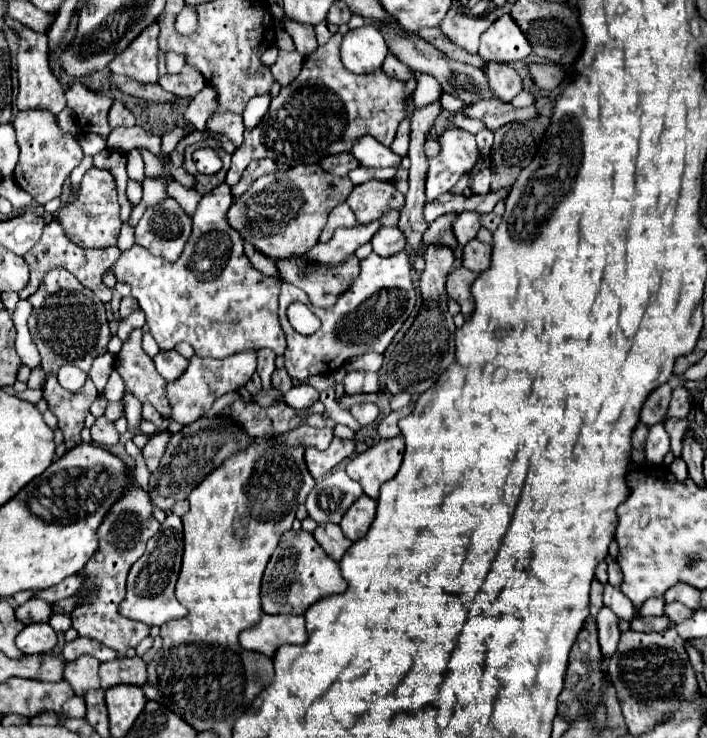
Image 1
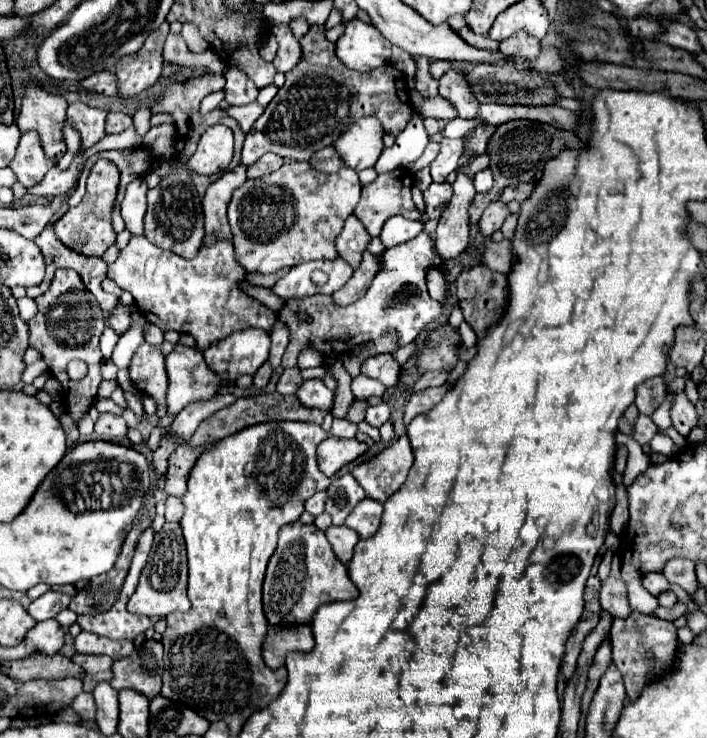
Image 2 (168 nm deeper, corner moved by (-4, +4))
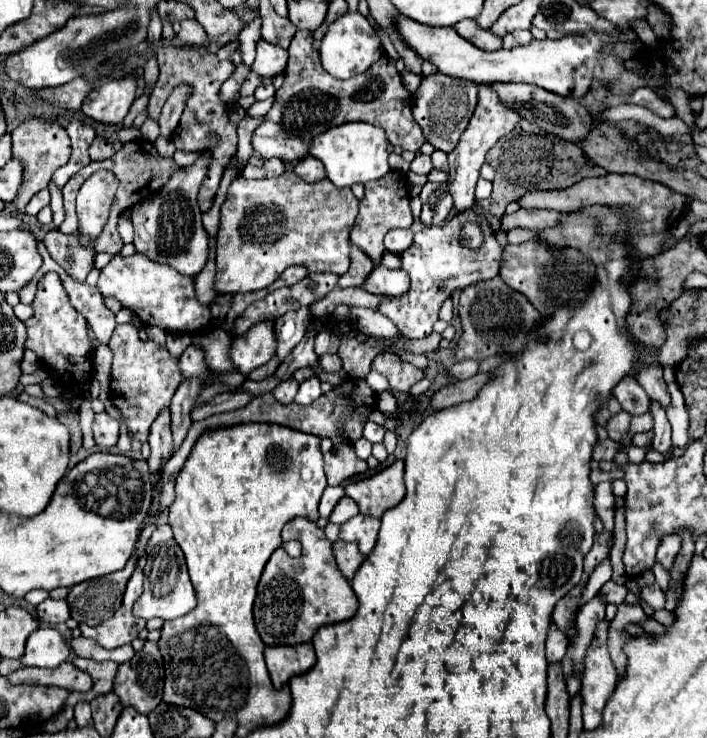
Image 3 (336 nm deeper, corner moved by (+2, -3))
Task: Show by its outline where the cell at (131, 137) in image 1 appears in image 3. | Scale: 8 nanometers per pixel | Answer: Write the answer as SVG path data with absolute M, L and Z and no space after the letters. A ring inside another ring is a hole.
M181 83L181 85L177 85L177 87L173 89L173 93L171 93L169 99L165 101L163 111L161 111L161 117L159 117L161 135L169 137L169 135L175 131L175 127L179 125L181 113L183 113L183 109L185 109L185 103L187 103L187 99L191 97L191 93L193 93L193 89L191 89L191 85L187 85L187 83Z

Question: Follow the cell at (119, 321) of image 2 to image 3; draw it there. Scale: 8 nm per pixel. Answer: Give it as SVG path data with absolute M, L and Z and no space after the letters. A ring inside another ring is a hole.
M117 325L115 333L109 341L109 349L113 351L111 365L111 401L121 413L121 421L127 425L129 433L145 443L149 435L151 423L159 417L159 413L169 407L181 377L179 377L179 359L173 359L163 345L153 341L141 341L137 329L127 325Z

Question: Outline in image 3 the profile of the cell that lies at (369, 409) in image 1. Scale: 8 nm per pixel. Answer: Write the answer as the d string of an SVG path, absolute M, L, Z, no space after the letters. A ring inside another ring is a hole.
M367 421L365 425L365 431L363 431L363 437L371 443L381 443L383 441L383 435L385 435L385 429L373 421Z

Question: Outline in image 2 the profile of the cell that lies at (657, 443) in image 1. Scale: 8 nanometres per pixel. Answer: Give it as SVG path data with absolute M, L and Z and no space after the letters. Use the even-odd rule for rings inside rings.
M639 416L637 422L635 422L633 438L635 438L641 446L647 446L657 432L659 432L659 428L653 424L653 420L651 420L649 416Z

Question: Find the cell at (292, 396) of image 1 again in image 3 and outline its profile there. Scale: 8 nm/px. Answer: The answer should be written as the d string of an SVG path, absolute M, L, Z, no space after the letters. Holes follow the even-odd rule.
M311 377L311 379L305 379L297 391L297 397L295 397L295 403L299 405L311 405L315 399L321 397L321 387L319 387L319 379L317 377Z

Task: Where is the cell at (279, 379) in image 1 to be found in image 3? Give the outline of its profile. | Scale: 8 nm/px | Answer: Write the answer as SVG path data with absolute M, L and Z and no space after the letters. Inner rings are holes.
M287 379L287 381L281 381L275 389L273 389L273 397L281 403L293 403L295 399L295 393L299 389L299 383L295 379Z

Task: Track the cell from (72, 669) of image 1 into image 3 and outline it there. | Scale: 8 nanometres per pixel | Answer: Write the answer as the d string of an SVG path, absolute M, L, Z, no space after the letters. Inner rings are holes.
M75 657L73 665L79 667L81 671L89 673L95 683L93 683L91 691L87 691L87 693L71 693L69 701L67 701L71 707L75 703L79 703L79 701L91 701L97 695L105 695L105 693L113 691L113 679L115 679L117 669L119 669L117 663L113 663L113 661L101 661L101 663L97 663L97 661L91 661L91 659Z

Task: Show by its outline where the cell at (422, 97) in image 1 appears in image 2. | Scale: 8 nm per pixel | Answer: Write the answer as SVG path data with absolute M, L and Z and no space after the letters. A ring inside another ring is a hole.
M433 60L429 67L429 72L431 72L431 76L435 78L435 80L439 80L445 72L447 72L451 68L451 64L445 60Z

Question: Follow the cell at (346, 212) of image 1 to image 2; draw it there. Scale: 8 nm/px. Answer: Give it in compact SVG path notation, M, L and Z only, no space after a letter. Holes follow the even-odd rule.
M351 214L347 220L345 220L345 226L343 230L339 232L337 240L335 240L335 248L337 252L353 266L357 268L357 264L361 262L361 254L365 250L365 246L369 244L371 236L369 232L365 230L365 226L357 220L355 214Z

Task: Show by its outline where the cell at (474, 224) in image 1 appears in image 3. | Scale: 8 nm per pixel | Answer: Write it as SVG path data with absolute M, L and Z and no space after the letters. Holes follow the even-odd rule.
M519 209L513 215L503 215L501 227L507 231L513 227L541 231L543 227L557 225L563 215L567 215L567 213L559 213L559 211L551 211L551 209Z

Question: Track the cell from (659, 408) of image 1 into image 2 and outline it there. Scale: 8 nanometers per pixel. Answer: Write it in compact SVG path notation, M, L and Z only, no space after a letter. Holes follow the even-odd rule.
M651 378L651 380L645 380L641 386L637 386L635 404L637 404L641 414L651 416L661 406L665 396L667 396L665 380L663 378Z

